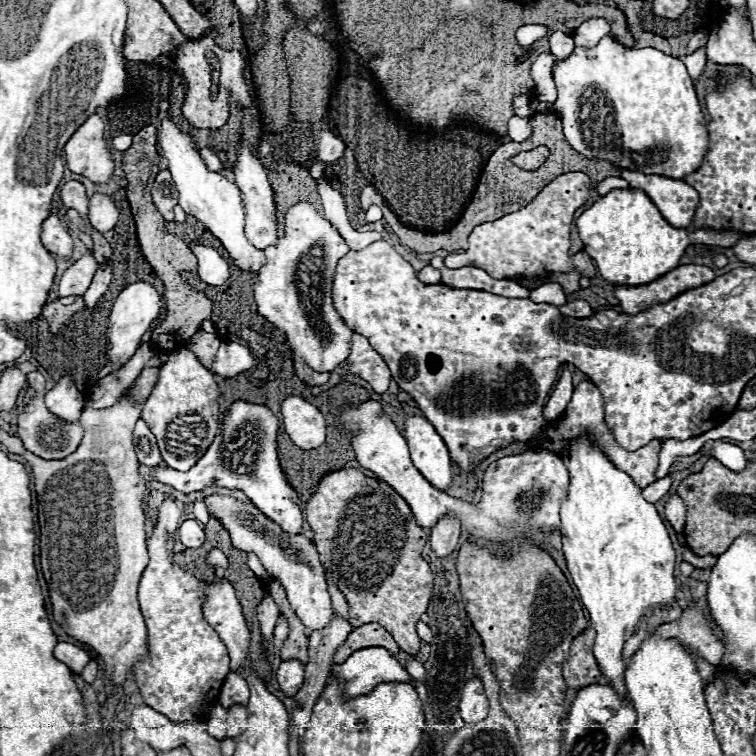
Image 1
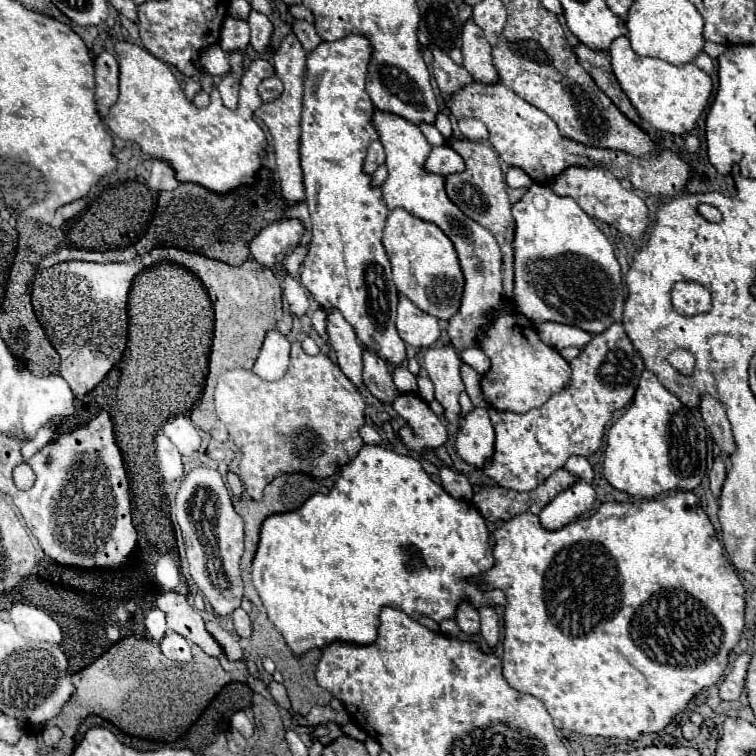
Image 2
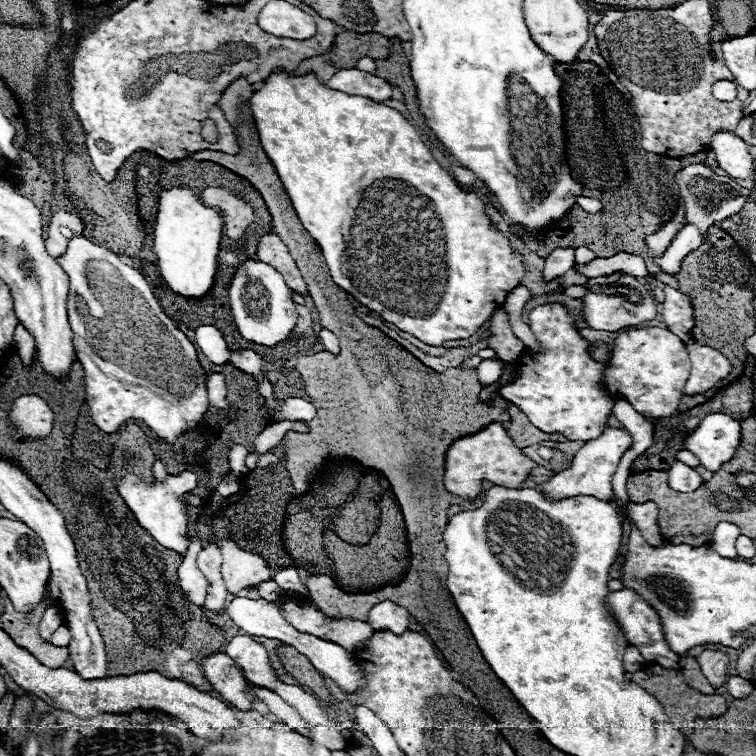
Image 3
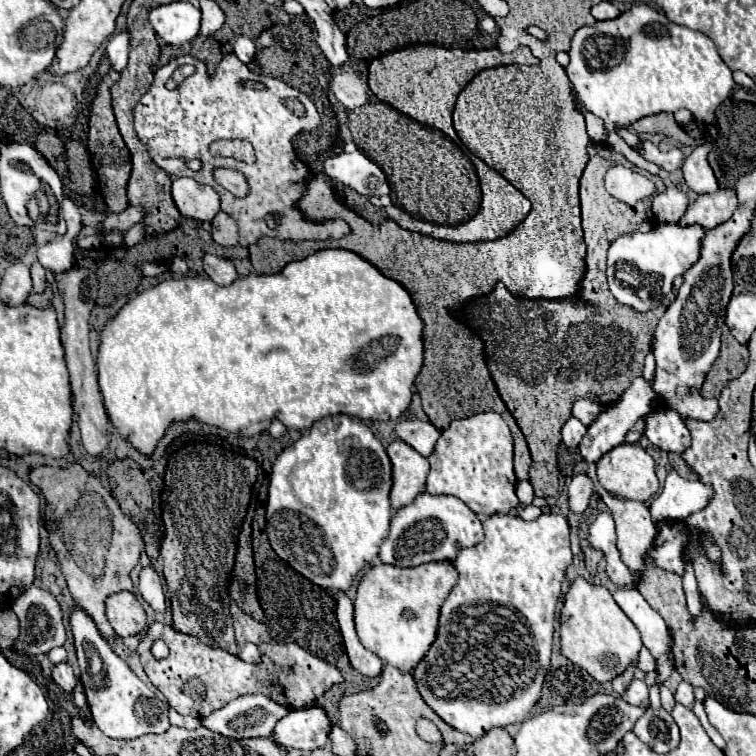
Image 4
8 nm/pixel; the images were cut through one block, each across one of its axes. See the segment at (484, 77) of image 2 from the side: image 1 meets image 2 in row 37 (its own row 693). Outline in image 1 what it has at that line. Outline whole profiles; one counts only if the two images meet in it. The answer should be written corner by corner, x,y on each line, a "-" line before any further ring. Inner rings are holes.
472,678
464,686
464,696
460,698
460,716
464,726
478,724
488,716
488,700
484,694
484,686
478,678

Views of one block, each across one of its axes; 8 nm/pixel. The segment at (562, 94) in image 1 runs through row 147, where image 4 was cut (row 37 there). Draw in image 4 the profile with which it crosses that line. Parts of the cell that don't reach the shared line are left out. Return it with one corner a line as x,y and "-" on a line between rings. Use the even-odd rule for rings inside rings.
642,2
632,4
632,8
624,10
612,20
596,20
594,24
580,26
572,36
572,48
568,54
570,64
566,68
566,74
576,90
576,98
580,102
578,110
588,110
600,116
606,122
608,132
614,132
616,124
628,128
642,116
676,112
680,108
692,110
696,122
710,124
714,122
714,110
728,98
728,94
736,86
730,68
722,62
714,42
706,34
674,24
666,18
666,14

